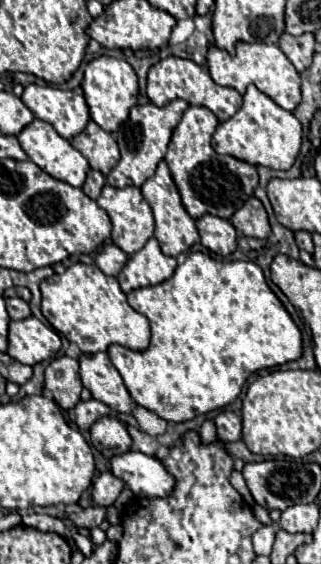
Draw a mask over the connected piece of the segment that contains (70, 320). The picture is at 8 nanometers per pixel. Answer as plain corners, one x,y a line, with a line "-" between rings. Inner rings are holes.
77,262
69,266
63,274
53,274
51,278
45,278
41,282
41,312
47,318
47,322
61,332
69,342
77,344
83,354
95,354
95,352
105,352
109,344
121,344
131,350
145,350
149,346
149,320
133,310
127,304
127,296
119,288
119,282
115,276
103,274
95,264
83,264

